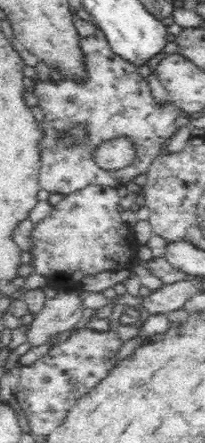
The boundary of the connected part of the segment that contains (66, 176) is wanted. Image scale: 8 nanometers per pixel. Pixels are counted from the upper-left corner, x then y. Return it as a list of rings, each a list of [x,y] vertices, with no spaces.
[[[101,29],[81,38],[81,45],[87,55],[87,82],[78,84],[66,77],[60,82],[37,80],[32,89],[37,105],[43,111],[41,127],[45,133],[40,188],[63,196],[94,184],[117,189],[132,182],[139,174],[147,175],[148,170],[137,170],[135,164],[125,170],[101,169],[94,160],[95,150],[105,140],[119,136],[153,140],[155,146],[162,147],[177,133],[177,118],[183,115],[183,110],[172,100],[159,101],[151,93],[149,81],[139,72],[140,66],[115,54]]]

